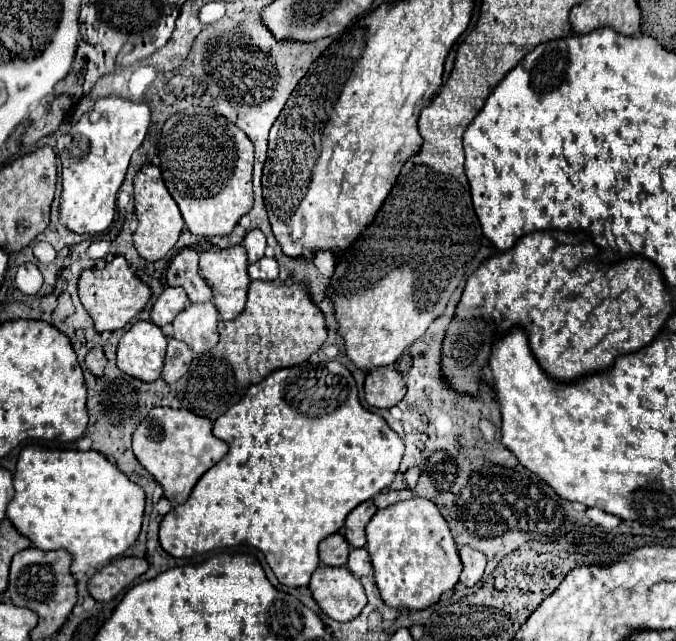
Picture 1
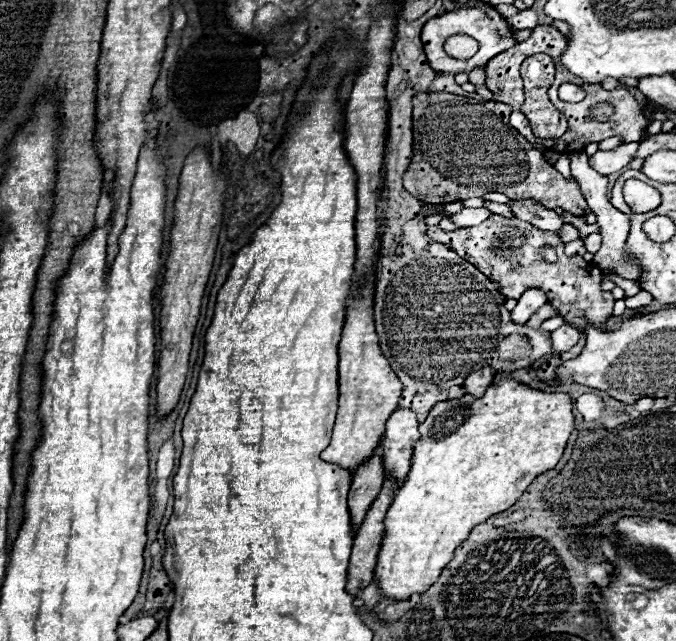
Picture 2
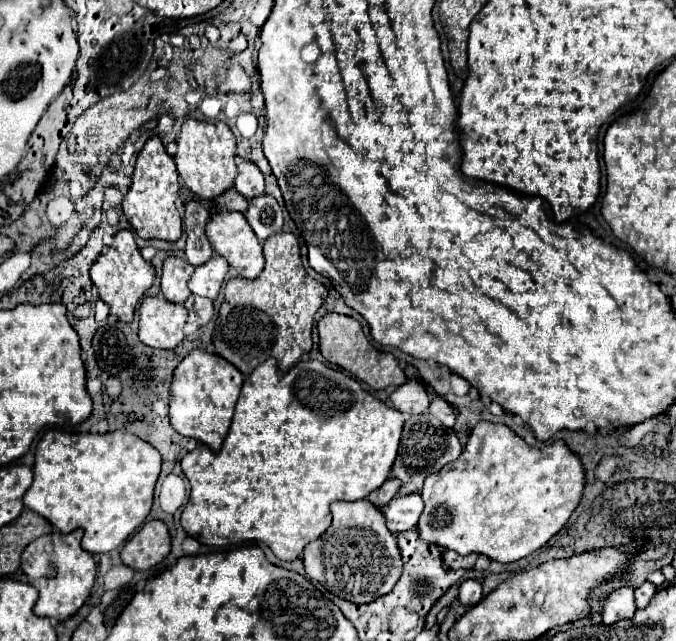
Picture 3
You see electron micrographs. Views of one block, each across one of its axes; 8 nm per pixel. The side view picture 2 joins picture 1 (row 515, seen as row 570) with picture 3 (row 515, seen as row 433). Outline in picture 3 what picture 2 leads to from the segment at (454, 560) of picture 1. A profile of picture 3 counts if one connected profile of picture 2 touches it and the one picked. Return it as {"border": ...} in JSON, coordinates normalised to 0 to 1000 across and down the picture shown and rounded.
{"border":[[[710,655],[698,668],[680,715],[630,746],[621,768],[627,780],[627,796],[618,811],[621,839],[627,846],[675,858],[678,864],[704,861],[719,864],[734,877],[760,877],[802,855],[840,814],[861,780],[864,758],[867,736],[861,730],[861,718],[837,696],[834,686],[787,699],[749,661]]]}

